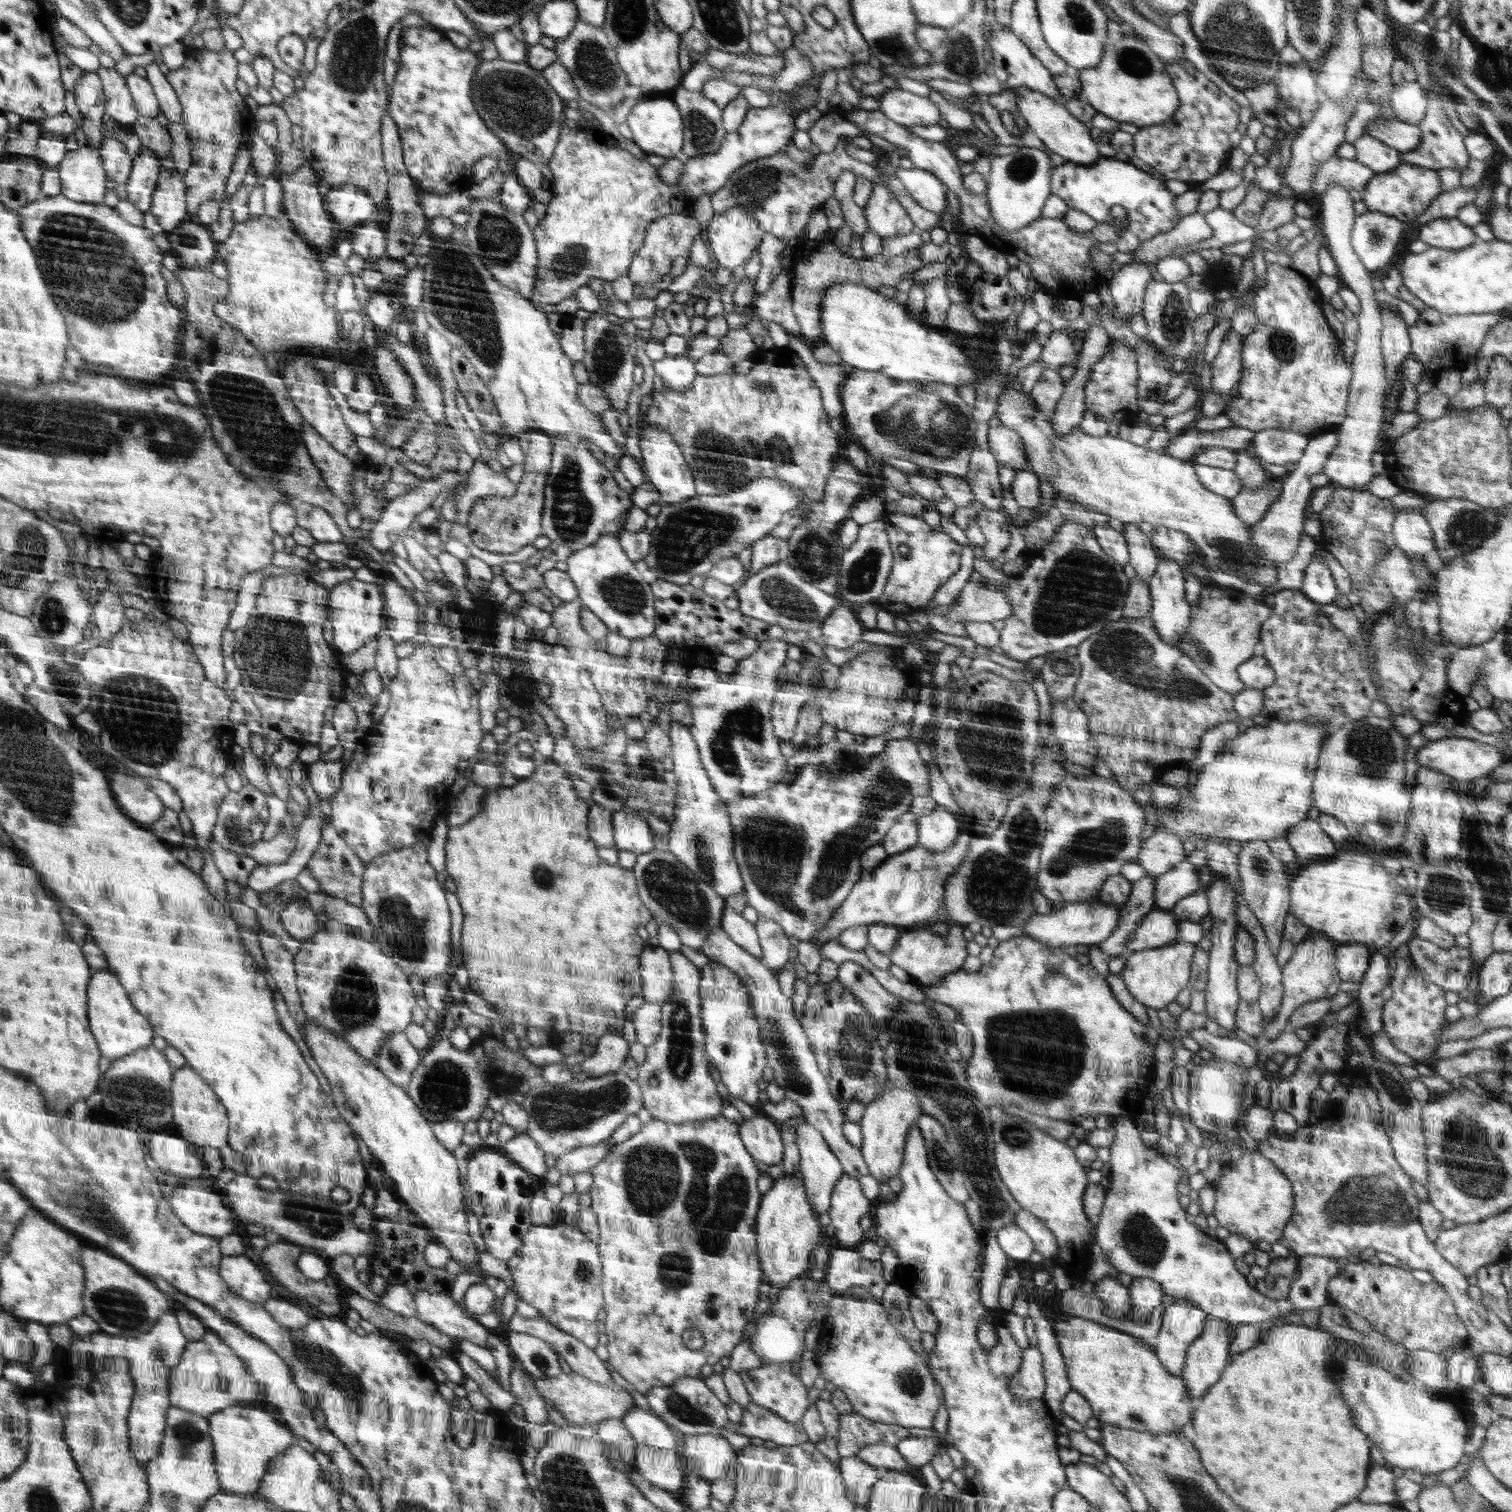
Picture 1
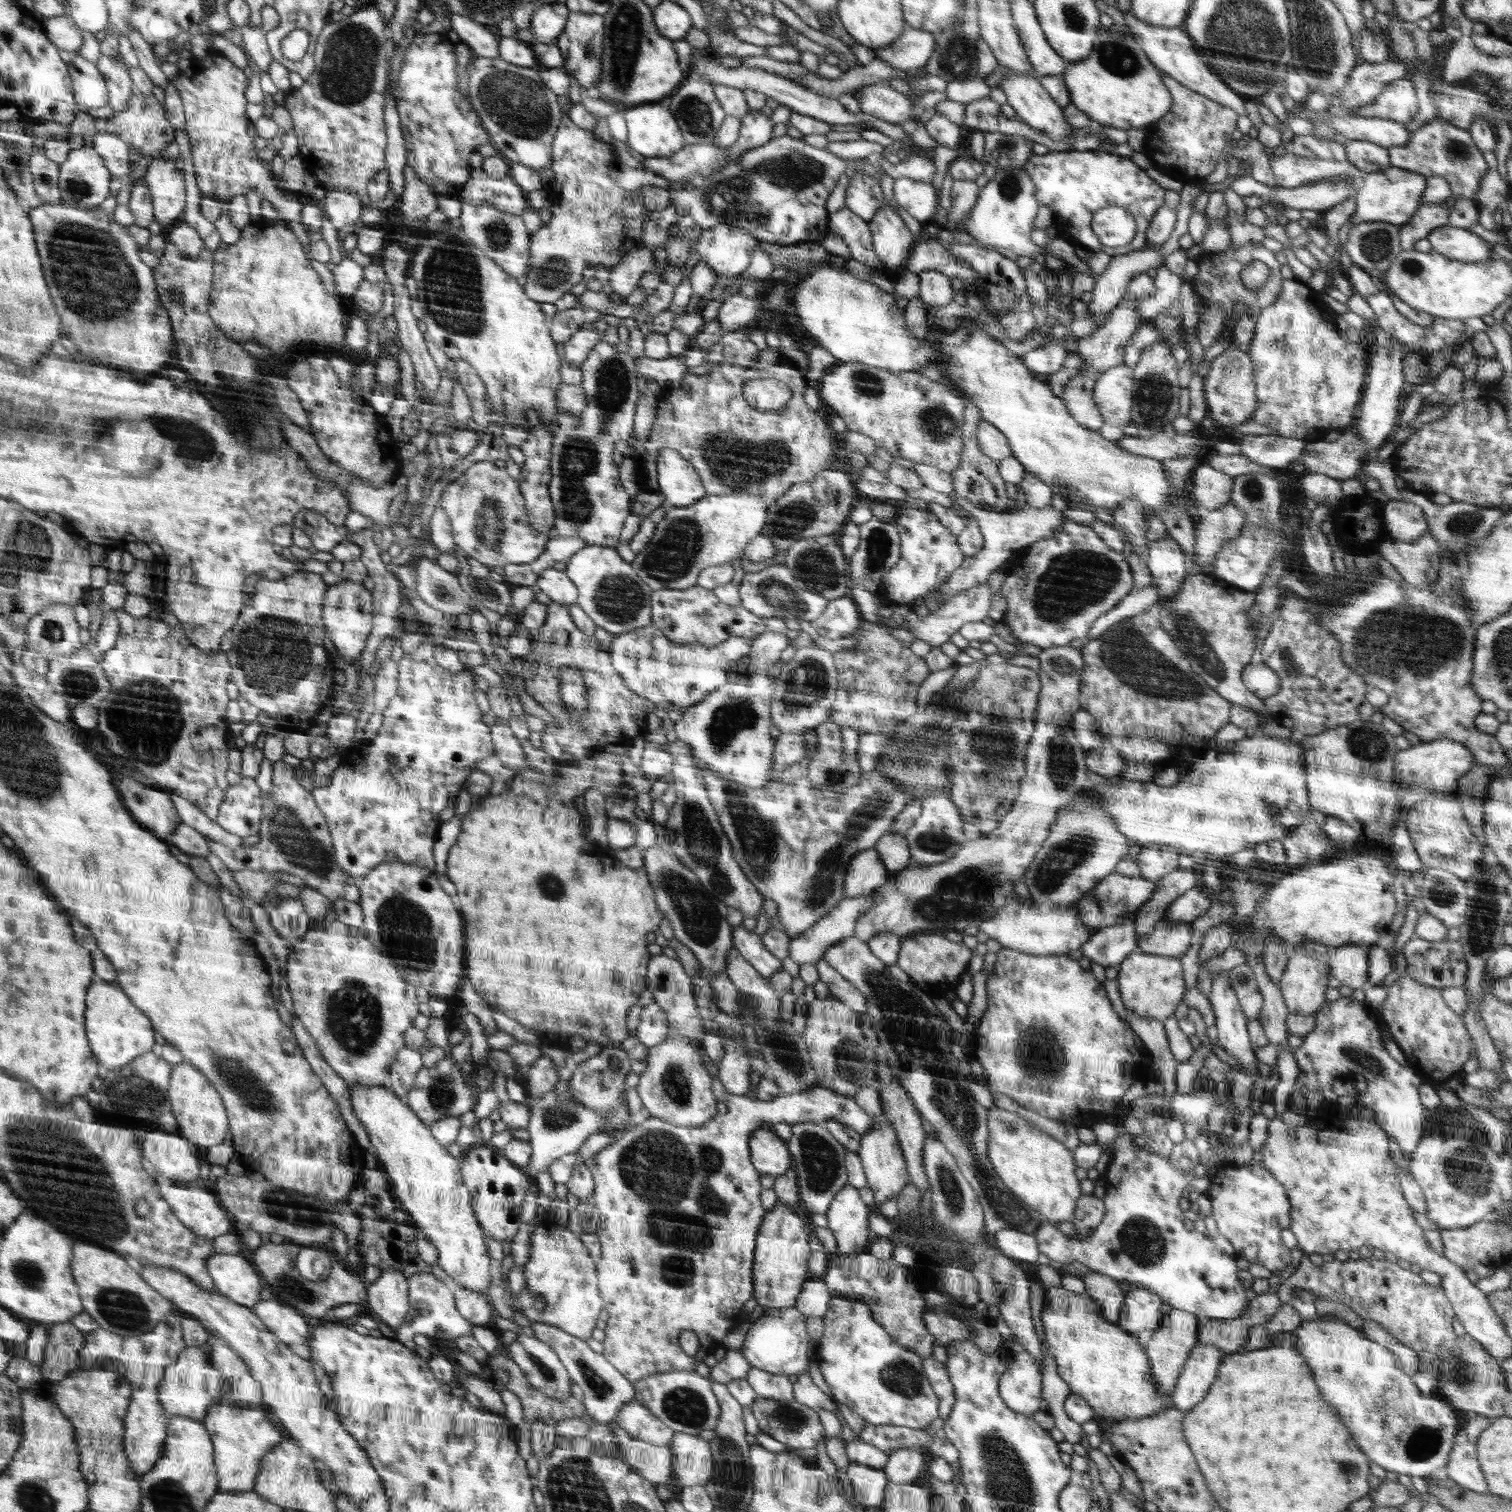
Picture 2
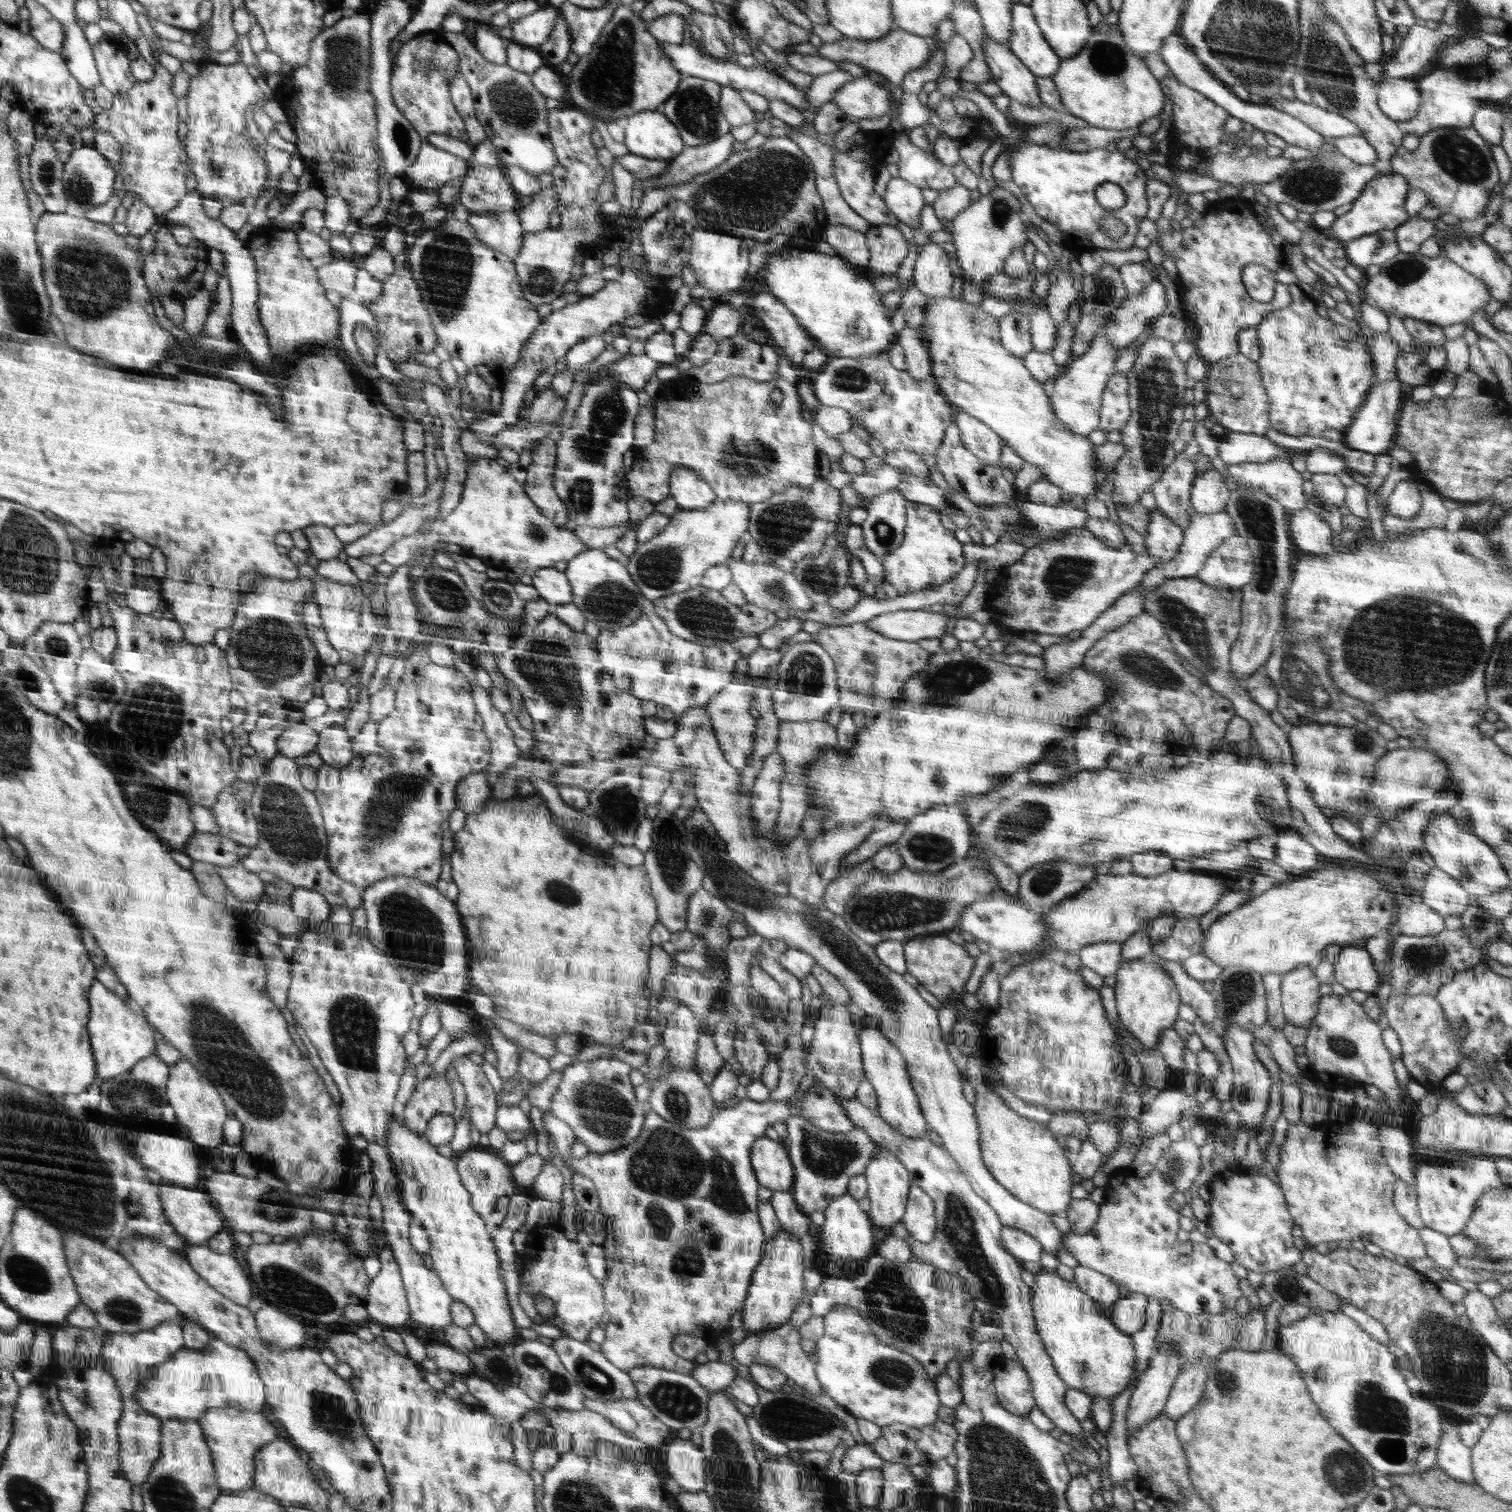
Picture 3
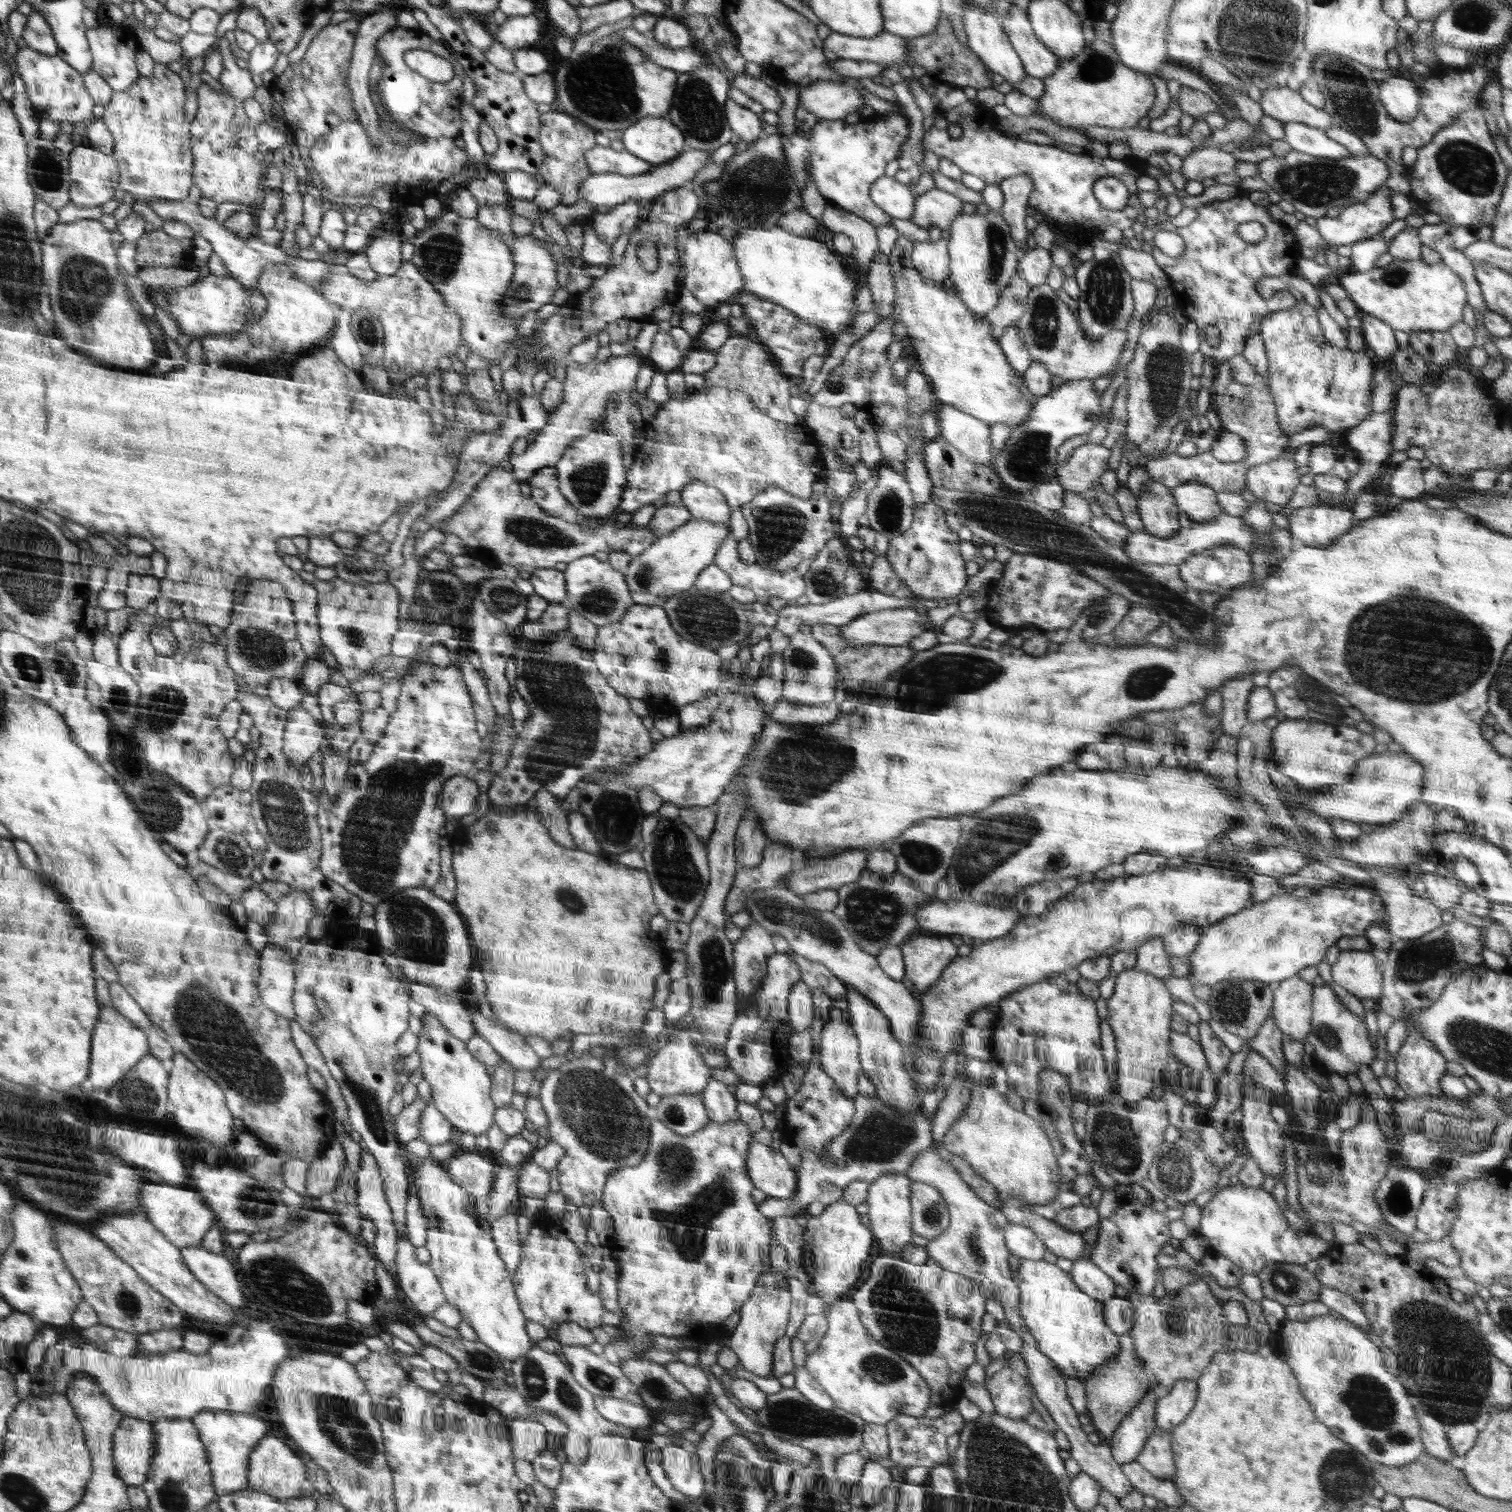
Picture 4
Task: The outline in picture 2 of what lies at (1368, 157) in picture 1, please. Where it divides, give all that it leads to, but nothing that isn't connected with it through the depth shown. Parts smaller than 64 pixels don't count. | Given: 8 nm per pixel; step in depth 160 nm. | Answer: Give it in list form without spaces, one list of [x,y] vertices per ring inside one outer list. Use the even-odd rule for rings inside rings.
[[[1351,140],[1344,144],[1347,160],[1367,173],[1380,172],[1391,166],[1386,147],[1363,140]]]

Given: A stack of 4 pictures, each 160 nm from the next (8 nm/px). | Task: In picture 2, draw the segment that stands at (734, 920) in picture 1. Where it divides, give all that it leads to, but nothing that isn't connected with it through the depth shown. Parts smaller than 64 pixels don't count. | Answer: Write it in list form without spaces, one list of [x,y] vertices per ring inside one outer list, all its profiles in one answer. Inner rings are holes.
[[[738,926],[733,930],[733,947],[749,961],[761,974],[769,977],[774,971],[783,969],[782,960],[776,958],[764,945],[758,934],[749,932],[746,928]]]

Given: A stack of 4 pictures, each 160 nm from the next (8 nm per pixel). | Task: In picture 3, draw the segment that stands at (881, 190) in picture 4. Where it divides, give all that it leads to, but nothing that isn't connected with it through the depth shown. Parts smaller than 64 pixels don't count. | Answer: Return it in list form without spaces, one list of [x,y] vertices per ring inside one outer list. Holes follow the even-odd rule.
[[[892,177],[886,186],[883,202],[898,220],[910,227],[920,228],[920,212],[925,201],[919,186],[903,178]]]

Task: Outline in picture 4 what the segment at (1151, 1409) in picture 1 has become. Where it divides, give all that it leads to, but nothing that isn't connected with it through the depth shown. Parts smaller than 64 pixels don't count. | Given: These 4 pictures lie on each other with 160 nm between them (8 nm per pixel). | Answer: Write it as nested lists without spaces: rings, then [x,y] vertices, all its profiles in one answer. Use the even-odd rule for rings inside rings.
[[[1022,1259],[1016,1270],[1018,1277],[1018,1312],[1024,1328],[1036,1342],[1036,1348],[1070,1378],[1084,1382],[1097,1368],[1120,1353],[1120,1338],[1104,1322],[1103,1302],[1092,1299],[1074,1284],[1069,1272],[1064,1272],[1054,1263],[1042,1260]]]

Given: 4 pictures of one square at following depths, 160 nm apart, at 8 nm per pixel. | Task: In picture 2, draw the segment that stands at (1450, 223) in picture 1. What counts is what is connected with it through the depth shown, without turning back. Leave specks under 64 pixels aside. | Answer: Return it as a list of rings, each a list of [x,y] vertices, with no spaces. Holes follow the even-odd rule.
[[[1446,223],[1428,236],[1432,251],[1462,262],[1479,263],[1493,259],[1493,246],[1469,229]]]

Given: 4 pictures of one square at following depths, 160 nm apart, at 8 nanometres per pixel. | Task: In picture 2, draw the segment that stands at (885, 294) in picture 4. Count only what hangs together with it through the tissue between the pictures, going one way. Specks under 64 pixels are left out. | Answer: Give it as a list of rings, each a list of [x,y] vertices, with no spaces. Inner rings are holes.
[[[885,204],[878,208],[868,226],[881,267],[893,270],[904,265],[918,240],[914,240],[903,218]]]

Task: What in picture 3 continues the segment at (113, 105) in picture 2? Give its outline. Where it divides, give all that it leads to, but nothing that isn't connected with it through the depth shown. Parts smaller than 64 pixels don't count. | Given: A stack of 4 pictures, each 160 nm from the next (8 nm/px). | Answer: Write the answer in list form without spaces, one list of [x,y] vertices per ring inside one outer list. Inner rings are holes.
[[[102,38],[94,46],[95,61],[102,77],[101,85],[113,95],[126,94],[136,84],[133,74],[130,74],[130,60],[120,48],[104,42],[104,39],[107,38]]]

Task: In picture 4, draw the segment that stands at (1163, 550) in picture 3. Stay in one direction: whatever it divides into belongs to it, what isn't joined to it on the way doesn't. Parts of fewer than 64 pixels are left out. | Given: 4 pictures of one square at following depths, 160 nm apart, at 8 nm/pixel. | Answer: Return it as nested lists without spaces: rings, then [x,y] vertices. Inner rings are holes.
[[[1155,480],[1137,497],[1143,530],[1160,538],[1170,538],[1180,529],[1180,510],[1172,489]]]

